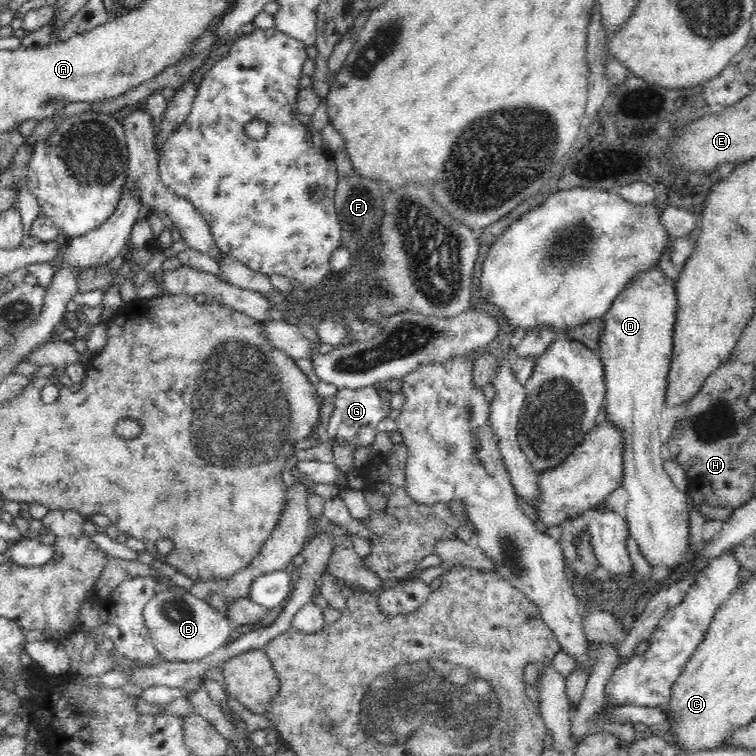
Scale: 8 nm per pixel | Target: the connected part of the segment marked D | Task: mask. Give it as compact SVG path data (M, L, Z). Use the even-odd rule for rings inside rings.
M660 266L640 272L636 278L613 300L612 306L604 316L604 331L599 339L598 354L604 365L606 383L605 406L606 421L611 422L623 436L622 489L627 492L625 506L627 528L643 556L654 568L664 565L672 572L678 565L688 565L694 560L694 552L688 550L690 530L690 505L686 492L678 490L664 469L660 456L660 435L658 424L662 416L667 393L668 373L673 353L673 333L676 322L676 289L674 282L666 277Z

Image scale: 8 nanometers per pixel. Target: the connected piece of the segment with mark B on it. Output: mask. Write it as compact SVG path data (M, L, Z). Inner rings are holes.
M180 588L178 592L172 592L168 589L157 592L152 600L144 606L143 616L160 658L166 661L199 661L223 647L230 640L230 634L232 634L232 622L228 617L212 608L212 605L190 594L184 588Z

